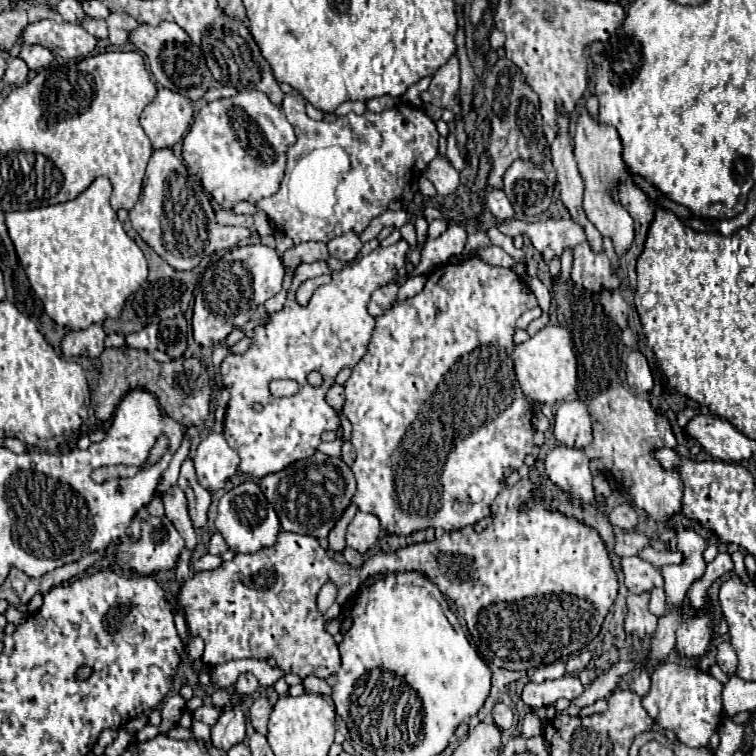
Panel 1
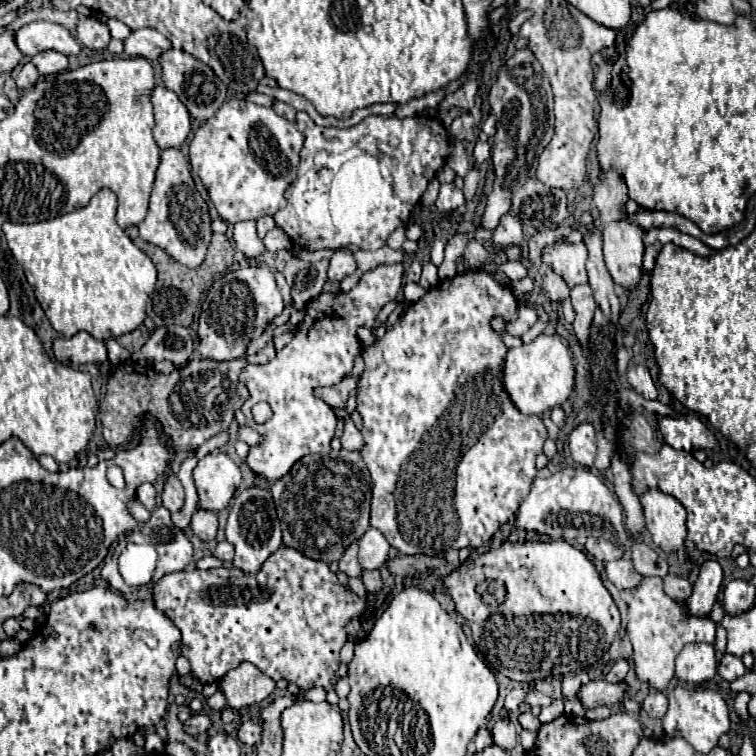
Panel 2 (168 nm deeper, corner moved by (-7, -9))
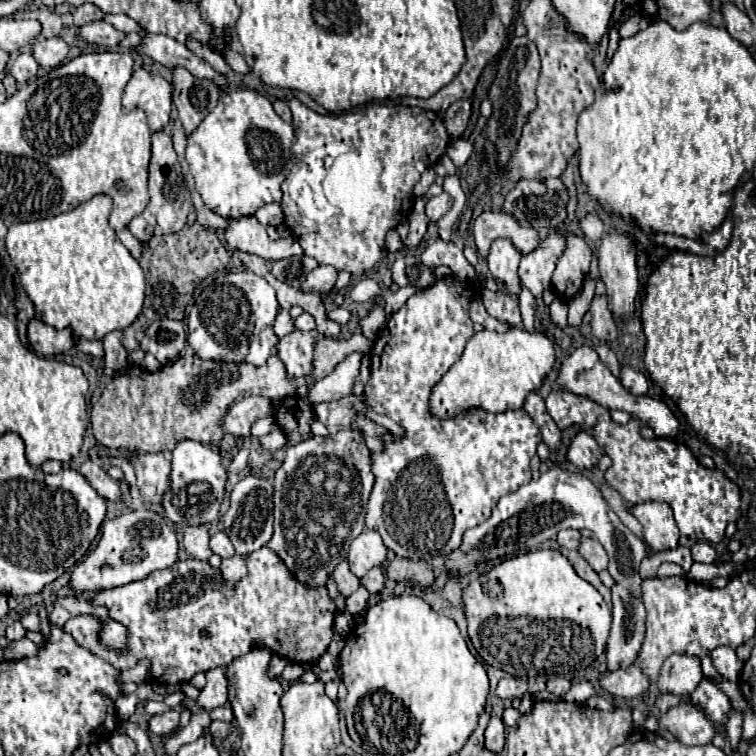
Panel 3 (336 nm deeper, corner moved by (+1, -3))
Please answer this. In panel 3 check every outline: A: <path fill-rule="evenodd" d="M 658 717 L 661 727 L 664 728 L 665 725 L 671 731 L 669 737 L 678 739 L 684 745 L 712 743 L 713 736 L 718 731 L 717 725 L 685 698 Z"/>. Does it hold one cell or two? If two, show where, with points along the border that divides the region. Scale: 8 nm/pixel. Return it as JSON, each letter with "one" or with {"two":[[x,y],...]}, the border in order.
{"A":"one"}

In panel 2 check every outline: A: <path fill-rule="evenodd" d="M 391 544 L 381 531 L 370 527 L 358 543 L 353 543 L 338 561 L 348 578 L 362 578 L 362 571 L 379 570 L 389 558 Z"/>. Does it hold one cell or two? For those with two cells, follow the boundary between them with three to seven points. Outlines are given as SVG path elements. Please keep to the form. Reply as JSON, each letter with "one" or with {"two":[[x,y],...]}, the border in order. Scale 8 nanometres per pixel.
{"A":{"two":[[357,543],[357,561],[364,569]]}}

